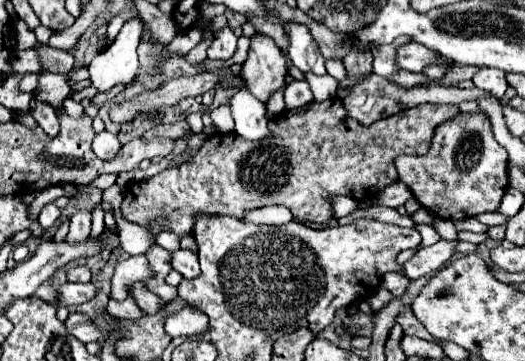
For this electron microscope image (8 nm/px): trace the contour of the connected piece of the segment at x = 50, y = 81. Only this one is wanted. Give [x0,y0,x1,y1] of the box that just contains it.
[35,71,71,107]

